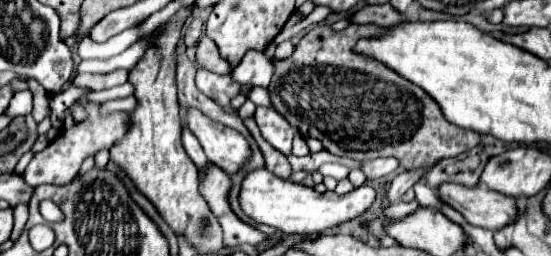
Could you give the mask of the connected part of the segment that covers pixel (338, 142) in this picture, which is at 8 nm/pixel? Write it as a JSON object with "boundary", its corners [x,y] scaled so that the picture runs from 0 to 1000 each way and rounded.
{"boundary":[[[593,90],[572,98],[532,191],[521,230],[495,230],[495,309],[485,340],[495,426],[506,434],[546,527],[583,543],[590,582],[604,605],[637,613],[648,629],[681,621],[681,613],[717,613],[728,652],[753,660],[753,645],[782,645],[800,621],[826,613],[848,582],[862,582],[873,559],[873,527],[851,504],[833,504],[808,473],[797,410],[775,379],[768,348],[750,332],[746,316],[724,301],[713,270],[702,270],[695,246],[644,207],[644,176],[652,152],[677,152],[699,137],[706,113],[691,98],[633,98],[623,121],[608,121]]]}

